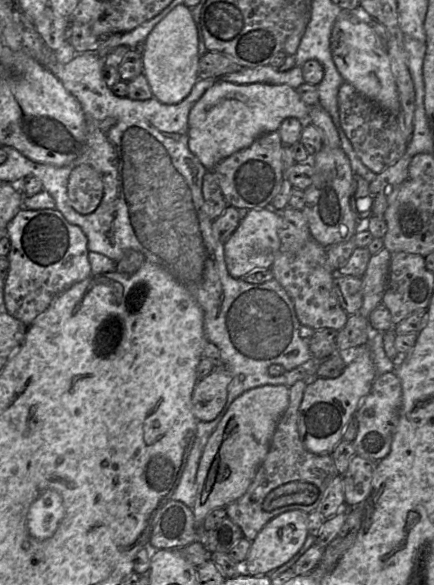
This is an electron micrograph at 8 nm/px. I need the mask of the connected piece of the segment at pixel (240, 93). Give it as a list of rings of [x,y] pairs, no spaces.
[[[217,81],[193,105],[188,117],[188,147],[207,170],[223,159],[250,146],[260,136],[278,131],[281,123],[289,117],[309,122],[310,107],[307,106],[296,90],[288,85],[270,85],[261,83],[234,84]]]

